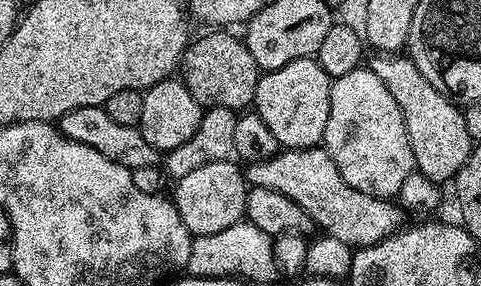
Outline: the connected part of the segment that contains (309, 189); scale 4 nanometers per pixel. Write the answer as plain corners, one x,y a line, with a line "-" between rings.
322,146
280,150
273,158
247,164
245,175
248,185
277,190
277,194
285,194
285,198
297,202
297,206
309,214
312,225
320,228
320,233
347,243
351,249
373,246
398,232
405,224
404,209
394,199
382,200
353,190
353,186
341,178
341,170
333,166

